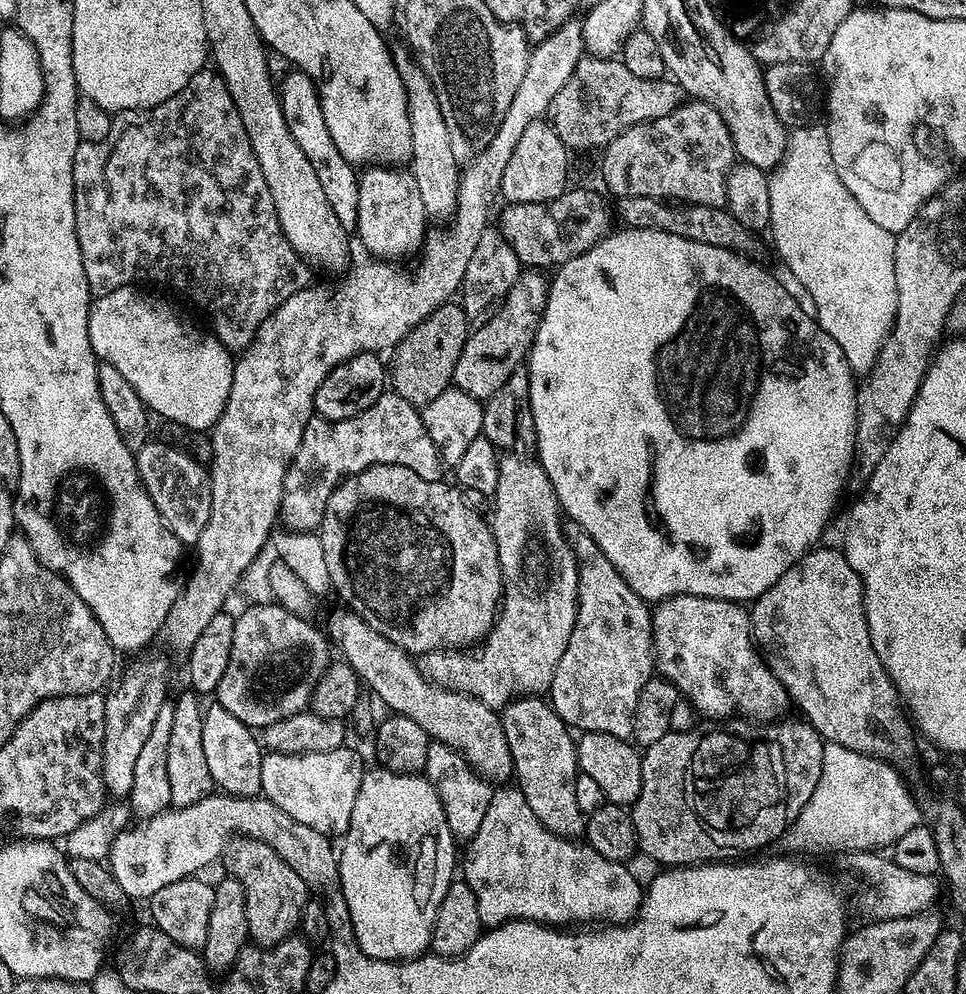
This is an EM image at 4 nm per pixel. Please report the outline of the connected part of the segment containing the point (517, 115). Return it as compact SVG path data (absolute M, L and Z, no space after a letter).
M570 22L555 32L553 36L539 41L529 51L526 74L522 74L522 82L514 94L514 102L510 102L510 110L499 126L500 140L515 140L522 136L522 130L531 120L543 117L552 107L552 100L566 86L566 82L574 74L578 62L582 59L583 37L579 23Z

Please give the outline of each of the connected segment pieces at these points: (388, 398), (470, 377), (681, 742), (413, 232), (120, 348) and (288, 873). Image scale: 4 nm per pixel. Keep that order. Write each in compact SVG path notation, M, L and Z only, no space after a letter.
M386 390L362 414L345 420L313 418L303 425L298 440L304 444L304 456L312 456L312 488L339 488L349 476L357 476L375 464L406 466L423 480L440 480L441 449L430 438L424 417L417 405L396 392Z
M524 270L512 280L509 290L499 301L496 313L481 328L473 327L464 344L462 354L452 372L455 387L470 394L477 400L491 397L502 386L514 370L525 363L536 340L536 331L544 307L548 301L549 277L544 277L540 270Z
M669 730L662 738L658 738L658 742L647 745L642 752L642 790L631 813L636 821L636 834L640 837L642 852L656 859L661 866L692 866L697 862L711 861L717 855L712 848L712 840L700 832L700 824L692 820L692 812L684 808L684 796L680 796L680 776L684 776L684 764L688 764L688 756L692 756L692 748L688 748L688 736L683 730Z
M371 167L359 177L359 214L356 216L355 231L360 232L360 240L373 252L376 258L396 262L399 256L419 253L426 244L424 219L426 213L422 206L420 192L416 188L416 177L404 170Z
M135 287L119 288L99 297L88 314L88 337L92 350L103 363L112 364L134 386L141 400L157 417L178 422L182 427L211 429L216 423L230 394L233 357L229 349L215 335L199 332L192 324L183 324L180 316L164 300L156 296L143 296Z
M243 839L232 840L227 849L226 860L228 856L228 868L232 871L229 873L231 879L240 883L246 896L246 922L251 943L263 949L274 948L301 927L304 909L310 903L310 889L266 841Z

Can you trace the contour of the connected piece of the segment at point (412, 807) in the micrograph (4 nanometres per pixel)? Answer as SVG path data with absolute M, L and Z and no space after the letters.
M387 770L380 772L365 771L364 781L358 790L358 798L354 802L354 814L350 814L350 826L342 837L344 849L341 847L338 852L338 863L340 865L340 888L344 891L346 906L350 910L352 919L352 930L356 933L356 940L360 943L360 951L363 955L373 956L375 960L390 960L403 962L415 960L429 951L432 943L432 923L438 914L438 906L446 894L446 890L452 884L456 868L456 847L458 841L453 836L450 826L446 822L444 807L440 805L440 796L436 793L433 781L423 775L406 775L392 773Z

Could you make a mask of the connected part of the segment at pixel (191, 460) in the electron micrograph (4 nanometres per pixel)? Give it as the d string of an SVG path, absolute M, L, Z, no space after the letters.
M163 442L148 443L141 443L140 452L138 448L135 453L140 485L150 498L150 502L154 502L161 525L167 531L173 532L181 545L195 545L196 539L206 526L212 505L205 465L200 465L194 457L187 456L179 447Z

